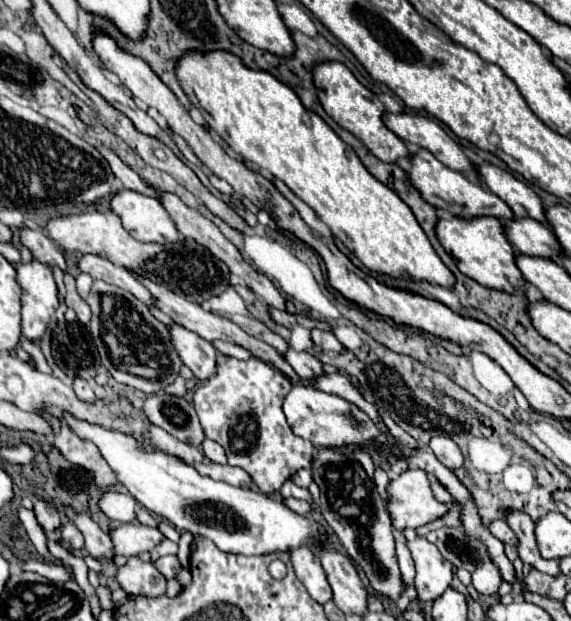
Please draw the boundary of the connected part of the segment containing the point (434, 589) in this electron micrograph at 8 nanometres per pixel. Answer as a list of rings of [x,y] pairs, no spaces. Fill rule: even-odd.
[[[415,536],[413,540],[407,540],[407,548],[411,550],[417,576],[415,576],[415,588],[419,594],[419,600],[433,602],[439,598],[451,584],[451,562],[447,562],[435,544],[431,544],[427,538]]]

